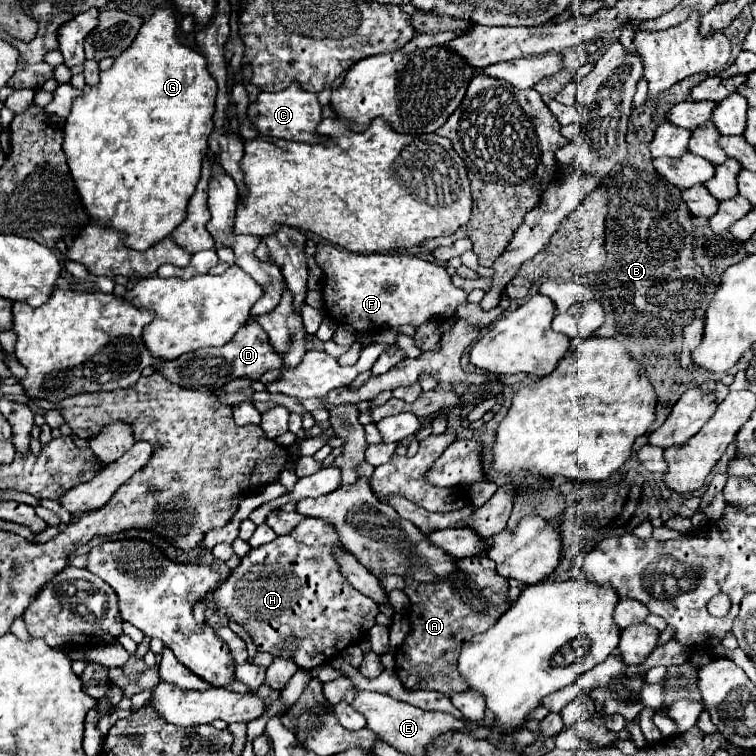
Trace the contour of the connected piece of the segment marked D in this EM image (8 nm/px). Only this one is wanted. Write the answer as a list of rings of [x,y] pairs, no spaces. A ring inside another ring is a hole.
[[[251,323],[251,325],[243,325],[235,337],[225,343],[223,347],[207,347],[207,349],[197,349],[191,353],[181,355],[179,359],[155,359],[153,367],[157,373],[161,373],[167,381],[185,387],[185,389],[197,389],[197,391],[215,391],[219,387],[223,387],[225,383],[229,383],[231,379],[237,377],[251,377],[251,379],[259,379],[265,371],[277,369],[281,367],[283,361],[281,357],[273,351],[273,347],[267,341],[267,333]]]

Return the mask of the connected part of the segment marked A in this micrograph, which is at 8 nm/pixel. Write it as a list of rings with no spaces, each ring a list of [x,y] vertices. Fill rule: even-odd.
[[[475,555],[457,559],[455,565],[455,573],[433,583],[419,583],[409,575],[403,577],[403,593],[411,603],[407,611],[411,633],[405,637],[403,645],[393,651],[393,657],[395,671],[409,691],[419,689],[419,685],[423,689],[441,691],[447,697],[451,697],[451,693],[465,691],[467,683],[457,671],[457,657],[463,643],[473,635],[491,629],[497,619],[511,607],[511,601],[507,597],[509,583],[497,573],[495,561],[485,555]]]

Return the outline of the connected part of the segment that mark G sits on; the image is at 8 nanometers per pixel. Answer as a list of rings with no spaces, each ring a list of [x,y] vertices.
[[[157,9],[151,19],[147,23],[141,25],[135,41],[129,45],[129,49],[125,49],[117,59],[115,63],[107,69],[107,71],[101,71],[101,81],[91,87],[89,93],[77,97],[73,101],[73,107],[71,107],[71,113],[69,117],[65,119],[65,143],[63,143],[63,151],[67,155],[67,165],[69,165],[69,171],[75,179],[75,187],[83,199],[83,205],[87,207],[87,213],[103,223],[103,225],[109,225],[109,227],[115,227],[117,231],[125,231],[127,237],[125,237],[125,243],[127,247],[131,249],[137,249],[137,251],[145,251],[147,247],[151,247],[155,241],[171,235],[171,231],[185,219],[185,207],[187,207],[187,201],[189,197],[193,195],[195,191],[195,185],[199,181],[199,173],[201,173],[201,161],[207,153],[207,139],[213,131],[213,111],[215,111],[215,97],[217,97],[217,83],[213,79],[213,75],[209,73],[207,69],[207,61],[201,53],[193,51],[193,49],[187,49],[179,39],[177,39],[177,21],[175,21],[175,15],[171,9]]]

